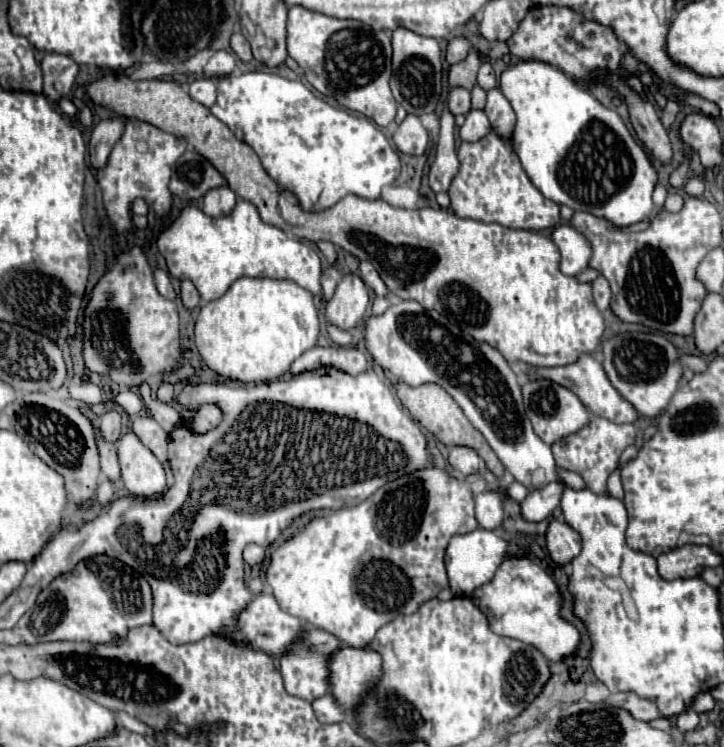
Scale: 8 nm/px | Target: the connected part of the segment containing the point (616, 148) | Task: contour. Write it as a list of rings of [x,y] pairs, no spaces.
[[[519,61],[505,69],[499,79],[501,93],[511,103],[517,123],[513,131],[513,149],[531,183],[551,201],[567,205],[573,211],[587,211],[611,221],[617,227],[629,227],[647,219],[653,211],[651,193],[657,173],[647,153],[635,143],[621,117],[603,107],[589,91],[573,83],[565,73],[543,61]]]

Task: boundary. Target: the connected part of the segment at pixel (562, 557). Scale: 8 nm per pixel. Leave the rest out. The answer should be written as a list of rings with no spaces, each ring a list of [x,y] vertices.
[[[553,519],[547,529],[547,551],[557,565],[569,565],[581,553],[581,539],[567,523]]]

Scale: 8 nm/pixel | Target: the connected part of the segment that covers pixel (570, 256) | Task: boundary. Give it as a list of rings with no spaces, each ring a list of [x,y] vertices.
[[[557,225],[551,231],[551,239],[561,253],[561,273],[577,275],[583,271],[591,257],[591,247],[581,233],[577,233],[571,225]]]

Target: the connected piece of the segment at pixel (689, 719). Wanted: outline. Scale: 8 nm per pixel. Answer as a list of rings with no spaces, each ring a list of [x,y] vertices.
[[[687,709],[685,713],[681,713],[679,717],[677,717],[677,729],[679,731],[693,731],[695,727],[697,727],[697,723],[699,723],[699,715],[693,711],[693,709]]]

